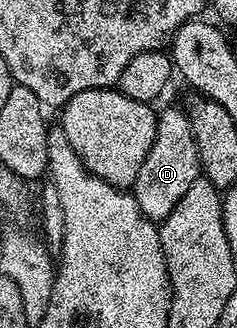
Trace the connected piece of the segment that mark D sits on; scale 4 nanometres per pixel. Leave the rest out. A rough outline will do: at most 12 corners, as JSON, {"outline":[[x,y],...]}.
{"outline":[[169,107],[131,188],[163,221],[202,178],[188,114]]}

